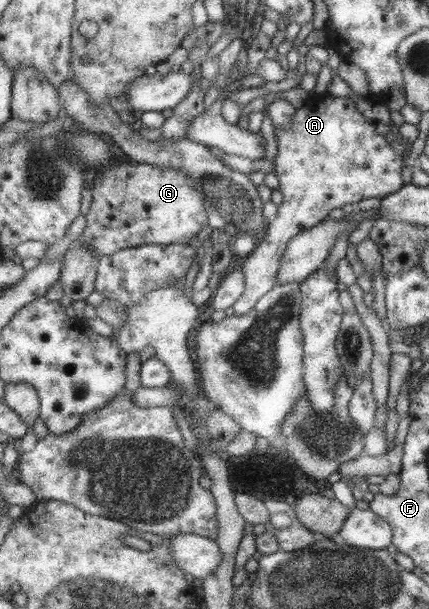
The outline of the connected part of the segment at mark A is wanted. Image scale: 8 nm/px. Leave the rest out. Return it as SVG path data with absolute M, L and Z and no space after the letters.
M317 94L309 97L306 104L302 104L299 109L295 109L290 131L274 129L276 155L274 155L273 173L278 178L279 191L283 198L277 205L277 214L269 220L262 238L258 240L250 255L237 261L244 274L244 291L231 305L235 315L250 311L256 301L276 284L275 279L281 264L282 252L294 235L324 220L328 217L330 209L340 208L346 203L355 206L361 199L369 197L383 198L404 186L400 175L403 167L402 156L394 153L388 136L376 134L375 124L364 119L350 98L346 96L329 98Z

